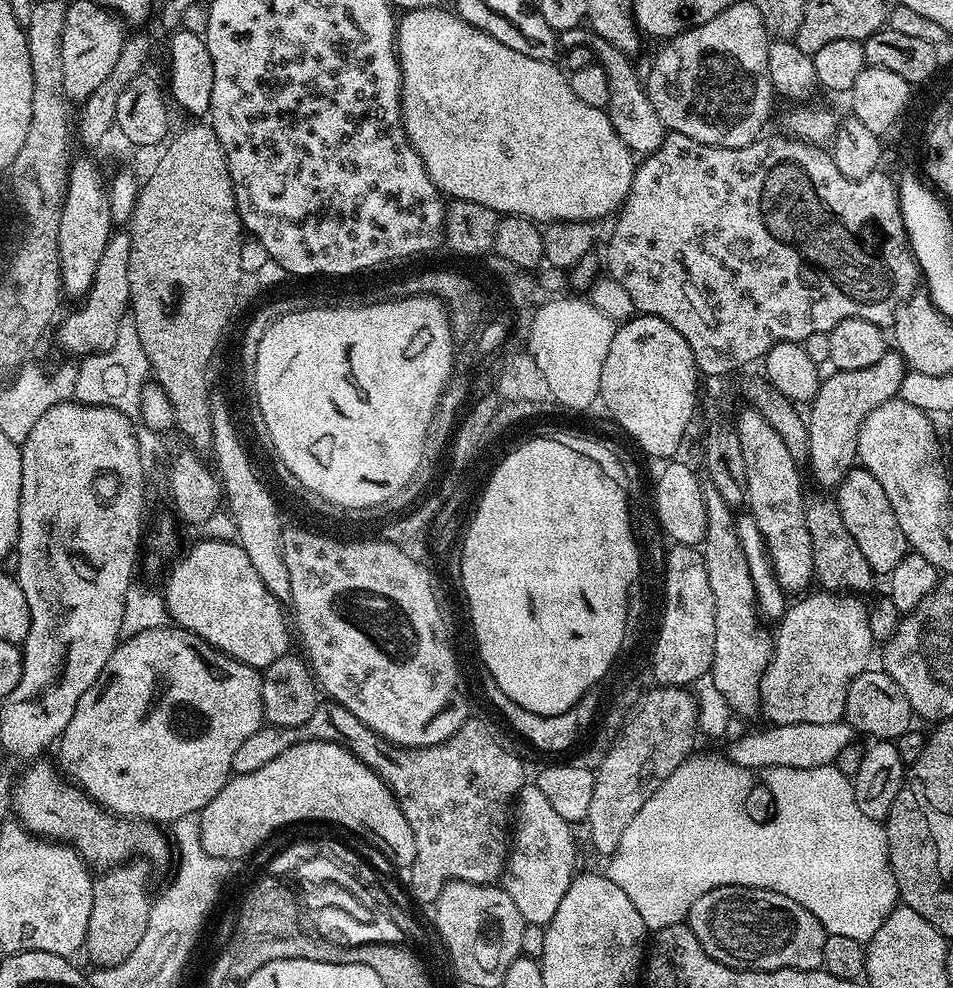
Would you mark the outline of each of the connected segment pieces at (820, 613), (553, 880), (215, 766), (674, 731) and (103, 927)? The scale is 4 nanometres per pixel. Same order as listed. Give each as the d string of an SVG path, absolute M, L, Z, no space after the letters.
M816 590L813 596L804 594L797 604L789 603L778 621L780 629L774 632L772 661L760 683L760 712L769 725L794 722L838 722L844 720L846 694L850 682L858 674L869 671L868 659L872 656L872 639L869 609L856 594L833 594Z
M525 783L514 804L514 831L510 836L510 851L502 877L504 892L514 898L514 906L518 906L518 914L522 914L525 924L547 926L566 890L570 890L570 882L578 872L576 840L572 832L573 825L554 811L546 794L542 794L535 783Z
M179 626L145 630L134 637L121 639L114 654L110 654L110 662L106 662L94 686L90 686L90 690L86 690L86 694L78 698L78 706L74 706L74 718L70 718L70 726L66 726L58 741L59 771L83 790L95 804L101 804L103 808L115 812L117 816L127 816L129 820L146 820L157 826L168 826L186 814L200 813L222 790L222 786L228 784L233 775L234 754L241 748L242 742L246 742L246 738L250 738L250 734L254 734L254 730L258 730L265 723L262 684L261 673L257 669L250 667L249 664L243 664L241 660L235 660L224 652L219 652L213 644L198 638L198 634L188 632Z
M687 687L653 692L640 704L604 768L595 770L594 799L590 802L586 827L592 848L598 855L611 858L634 814L646 806L646 798L650 798L650 794L678 770L680 763L693 755L698 722L696 698Z
M143 858L125 860L114 868L101 871L92 881L92 905L90 906L90 926L84 948L97 965L97 969L113 968L130 954L134 946L146 934L146 926L152 917L153 897L148 896L148 883L152 880L153 865Z

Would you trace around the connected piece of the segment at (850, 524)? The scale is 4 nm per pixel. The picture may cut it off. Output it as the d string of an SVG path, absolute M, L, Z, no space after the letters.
M854 466L842 478L840 487L835 489L834 499L840 508L842 522L846 522L846 530L850 530L854 542L858 542L858 550L870 562L873 573L890 574L898 562L908 555L910 549L902 534L902 526L898 526L898 518L894 518L894 509L890 507L890 498L886 498L886 490L882 490L878 478L870 474L862 466Z

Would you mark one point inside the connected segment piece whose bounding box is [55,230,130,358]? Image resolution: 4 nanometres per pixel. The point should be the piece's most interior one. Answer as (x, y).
(92, 327)

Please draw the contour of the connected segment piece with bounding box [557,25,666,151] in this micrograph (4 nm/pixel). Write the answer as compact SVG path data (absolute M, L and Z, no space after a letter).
M580 25L570 27L557 35L557 45L567 51L571 46L584 45L592 52L593 59L599 64L607 78L607 106L611 125L614 126L615 133L622 139L624 145L633 150L644 149L652 151L659 148L666 135L666 129L658 112L654 110L653 103L650 102L647 89L643 84L633 66L631 57L618 50L613 43L602 38L592 29Z

